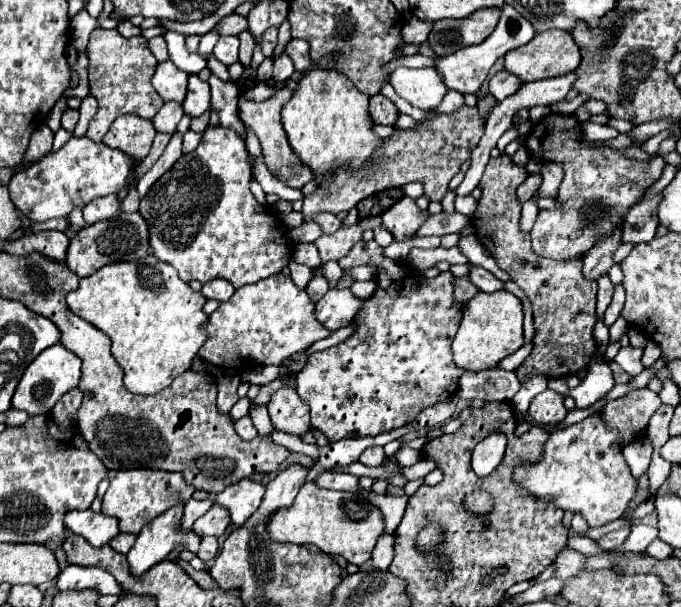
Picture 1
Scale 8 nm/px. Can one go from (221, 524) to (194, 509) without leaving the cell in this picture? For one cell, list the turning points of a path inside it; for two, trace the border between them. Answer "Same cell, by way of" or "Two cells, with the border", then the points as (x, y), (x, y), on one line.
Two cells, with the border (192, 530), (195, 521), (199, 517), (203, 517), (213, 507), (214, 502)

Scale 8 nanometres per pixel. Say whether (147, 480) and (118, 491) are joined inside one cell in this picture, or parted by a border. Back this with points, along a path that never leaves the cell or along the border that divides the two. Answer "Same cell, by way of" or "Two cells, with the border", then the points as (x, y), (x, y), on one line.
Same cell, by way of (129, 473)

